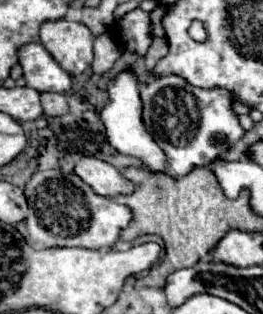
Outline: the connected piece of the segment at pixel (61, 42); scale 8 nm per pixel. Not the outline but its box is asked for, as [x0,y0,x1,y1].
[40,19,94,75]

